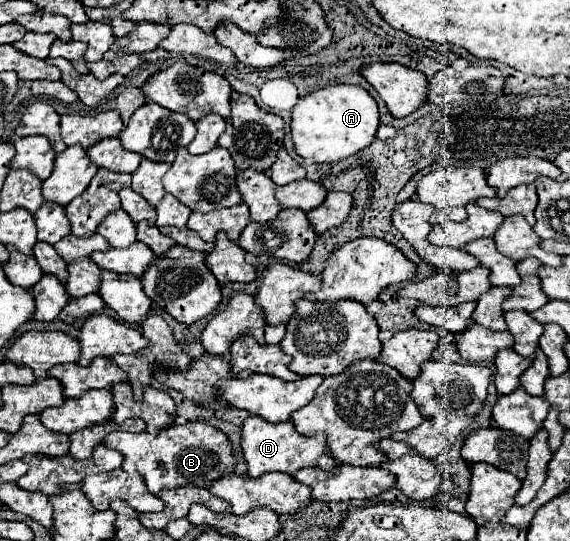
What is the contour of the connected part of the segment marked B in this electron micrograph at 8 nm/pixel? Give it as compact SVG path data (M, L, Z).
M188 421L182 425L170 425L162 429L158 435L142 433L124 433L114 431L104 439L104 445L116 449L124 455L122 469L130 473L138 473L148 491L160 495L164 489L176 487L210 487L224 475L234 473L236 469L236 455L232 441L218 429L210 427L204 421Z

